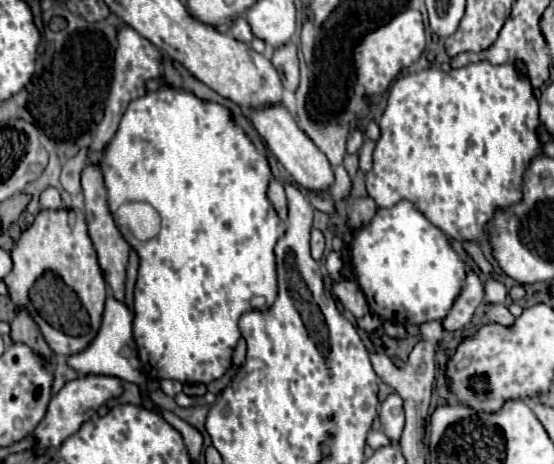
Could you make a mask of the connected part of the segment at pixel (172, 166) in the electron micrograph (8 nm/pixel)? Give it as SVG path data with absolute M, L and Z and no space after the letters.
M162 85L158 91L150 91L144 97L134 99L128 105L128 109L122 115L122 121L118 125L118 131L116 131L114 139L106 145L104 155L98 161L98 165L102 169L104 185L106 185L106 191L108 191L108 209L112 213L115 213L122 203L146 201L162 217L160 233L156 237L148 239L148 241L138 241L128 231L122 231L124 239L130 243L130 247L140 257L138 279L136 279L136 287L134 287L134 341L136 341L136 349L138 349L142 369L146 369L144 373L148 377L154 377L154 379L174 379L174 381L180 381L180 383L204 383L204 385L220 379L228 371L228 367L232 365L232 353L234 353L234 347L240 339L238 319L240 319L242 313L252 311L250 297L252 295L264 295L266 301L274 303L274 299L278 295L276 267L274 267L274 245L276 245L278 237L284 235L286 225L280 221L272 203L266 197L266 189L268 189L268 183L272 179L268 159L256 151L256 147L250 141L246 129L232 115L232 111L228 107L224 107L220 103L212 103L212 101L202 101L190 91L174 89L172 85Z

